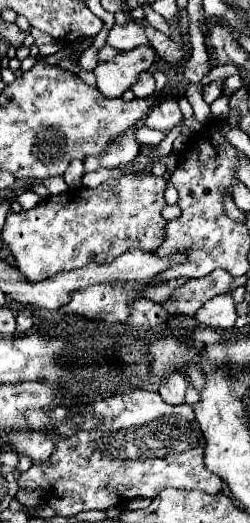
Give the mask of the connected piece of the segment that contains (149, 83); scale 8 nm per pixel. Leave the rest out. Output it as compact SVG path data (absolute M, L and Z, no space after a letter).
M143 71L139 75L139 79L135 81L135 85L131 87L131 91L135 93L135 97L147 97L147 95L151 95L155 91L155 79L153 79L153 75L149 71Z

